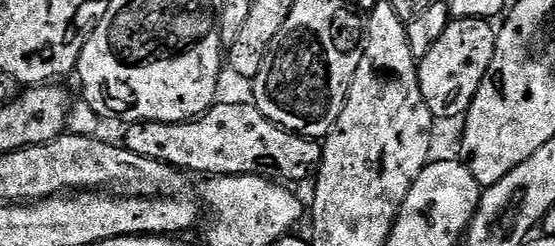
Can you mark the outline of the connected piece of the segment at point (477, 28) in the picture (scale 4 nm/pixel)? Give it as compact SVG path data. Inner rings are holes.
M454 18L450 21L440 40L428 48L418 63L420 92L424 96L424 104L428 104L435 119L461 119L465 115L488 72L488 64L492 64L495 52L496 30L487 19Z

